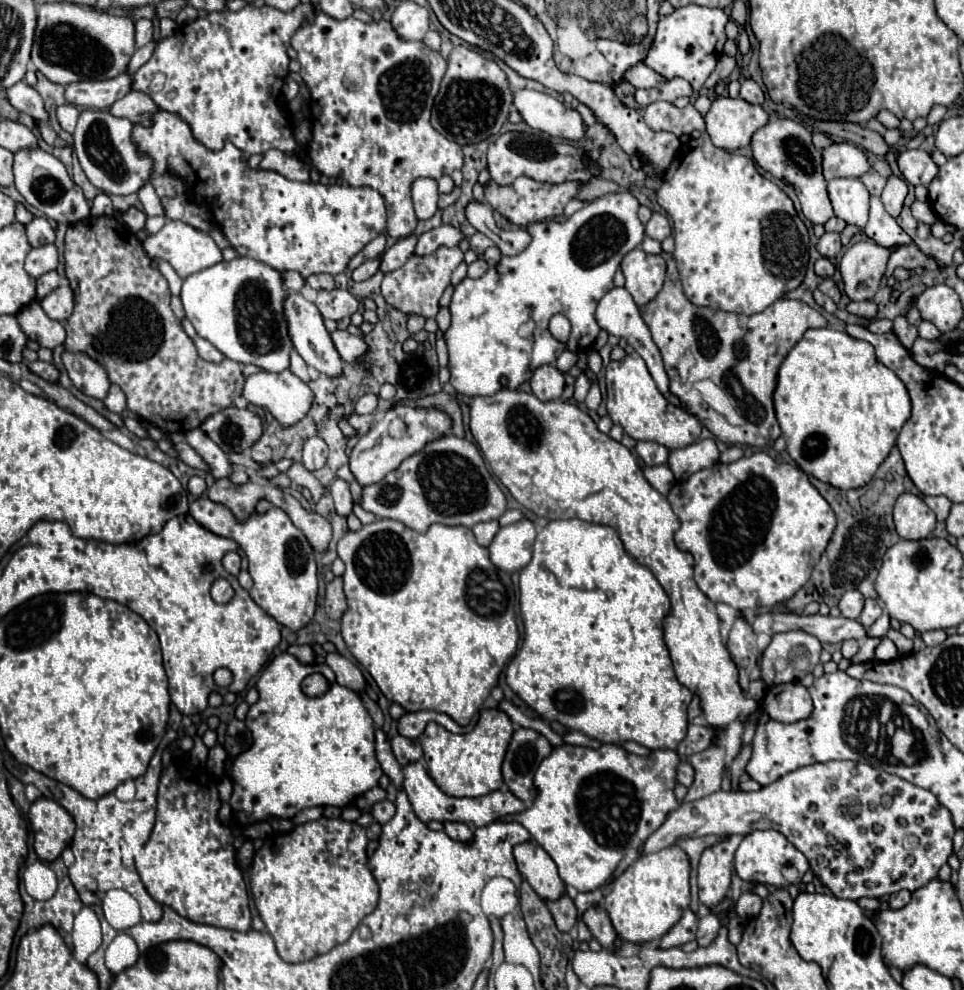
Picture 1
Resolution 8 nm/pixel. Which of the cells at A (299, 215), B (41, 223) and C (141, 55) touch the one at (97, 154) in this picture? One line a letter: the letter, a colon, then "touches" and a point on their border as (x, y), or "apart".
A: touches (141, 152)
B: apart
C: apart

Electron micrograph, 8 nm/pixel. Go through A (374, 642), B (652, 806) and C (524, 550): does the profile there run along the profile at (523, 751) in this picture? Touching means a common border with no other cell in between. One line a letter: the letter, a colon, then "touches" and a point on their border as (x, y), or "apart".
A: apart
B: touches (535, 772)
C: apart

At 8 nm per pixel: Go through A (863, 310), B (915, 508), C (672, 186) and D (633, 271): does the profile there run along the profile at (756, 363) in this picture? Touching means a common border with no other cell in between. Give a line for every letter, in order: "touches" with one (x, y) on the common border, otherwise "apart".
A: apart
B: apart
C: touches (709, 306)
D: touches (663, 281)

